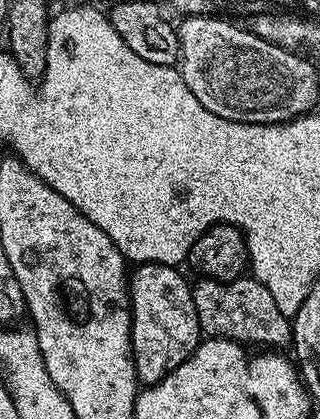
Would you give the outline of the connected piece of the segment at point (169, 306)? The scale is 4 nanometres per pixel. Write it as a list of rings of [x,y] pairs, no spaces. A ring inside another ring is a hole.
[[[142,263],[135,269],[138,270],[133,270],[128,281],[130,351],[139,382],[153,383],[165,379],[194,354],[203,332],[191,294],[192,285],[177,273],[175,266]]]

